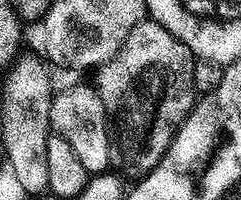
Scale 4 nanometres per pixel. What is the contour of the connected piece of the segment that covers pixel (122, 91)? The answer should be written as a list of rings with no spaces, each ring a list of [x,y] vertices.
[[[144,19],[129,31],[125,43],[103,65],[98,66],[93,78],[105,103],[107,128],[111,134],[111,169],[124,178],[146,177],[157,167],[165,151],[171,146],[176,131],[183,126],[184,119],[191,114],[197,100],[194,83],[195,62],[197,58],[181,39],[174,37],[161,23]]]

